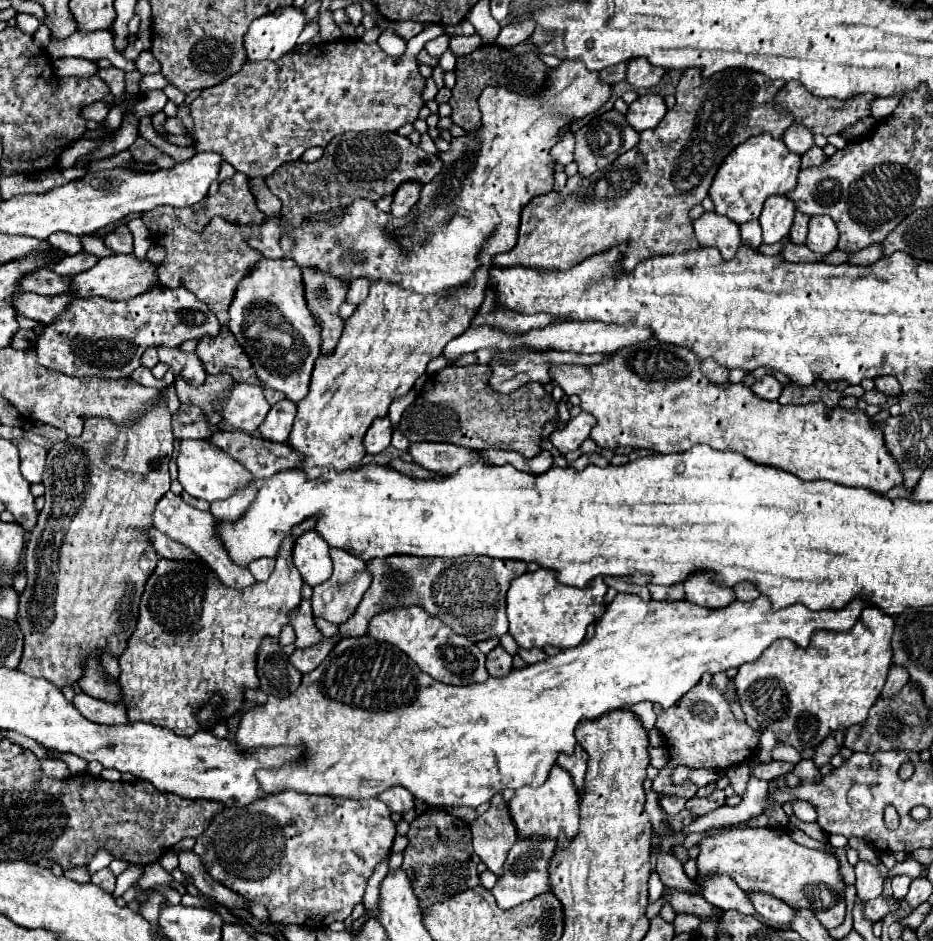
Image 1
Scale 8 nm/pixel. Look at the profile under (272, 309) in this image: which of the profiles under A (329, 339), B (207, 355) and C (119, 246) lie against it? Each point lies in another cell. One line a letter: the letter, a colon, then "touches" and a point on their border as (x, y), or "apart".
A: touches (311, 311)
B: touches (245, 353)
C: apart

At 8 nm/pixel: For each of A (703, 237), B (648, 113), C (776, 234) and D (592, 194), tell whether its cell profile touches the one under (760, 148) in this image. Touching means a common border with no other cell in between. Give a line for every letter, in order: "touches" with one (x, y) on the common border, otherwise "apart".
A: touches (725, 217)
B: apart
C: touches (766, 200)
D: touches (735, 148)

